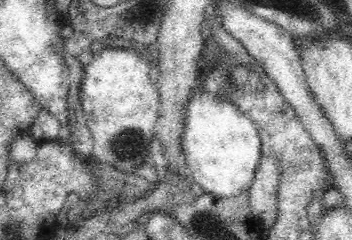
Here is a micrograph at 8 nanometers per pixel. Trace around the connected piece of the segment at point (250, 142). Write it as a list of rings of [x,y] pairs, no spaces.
[[[199,88],[186,103],[186,125],[182,133],[182,151],[186,162],[185,177],[192,178],[204,191],[218,197],[230,198],[246,191],[254,181],[260,159],[262,142],[254,122],[238,107],[217,95]]]

